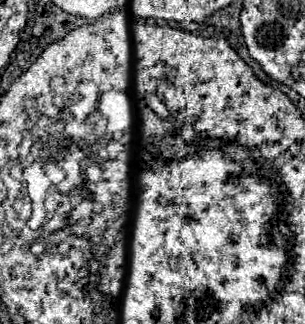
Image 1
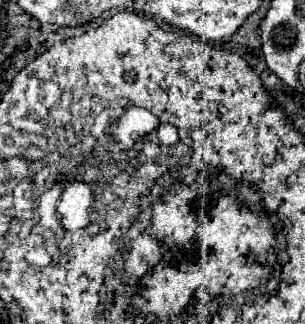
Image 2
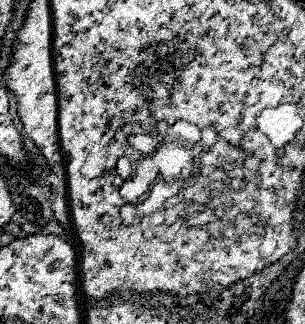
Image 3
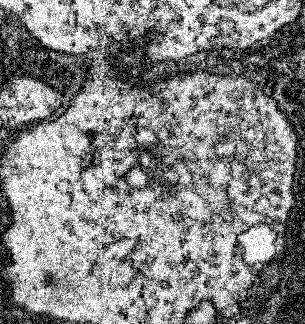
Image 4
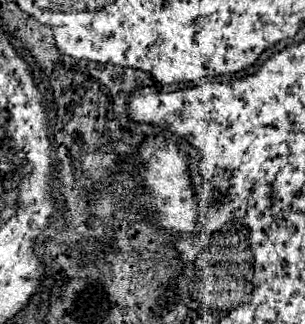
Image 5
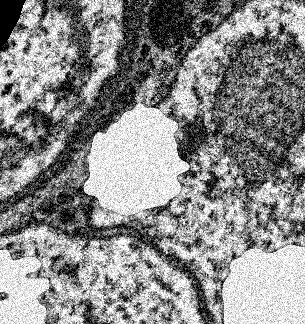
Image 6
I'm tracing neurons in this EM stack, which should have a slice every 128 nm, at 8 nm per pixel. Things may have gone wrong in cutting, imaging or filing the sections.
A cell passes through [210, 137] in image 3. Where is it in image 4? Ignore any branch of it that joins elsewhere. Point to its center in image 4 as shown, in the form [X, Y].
[84, 247]

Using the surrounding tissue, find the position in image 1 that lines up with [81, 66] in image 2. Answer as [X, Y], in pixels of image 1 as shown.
[97, 67]

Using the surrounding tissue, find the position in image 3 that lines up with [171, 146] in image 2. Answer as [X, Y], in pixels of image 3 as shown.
[119, 170]

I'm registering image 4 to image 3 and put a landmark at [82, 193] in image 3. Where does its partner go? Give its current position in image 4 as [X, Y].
[110, 112]

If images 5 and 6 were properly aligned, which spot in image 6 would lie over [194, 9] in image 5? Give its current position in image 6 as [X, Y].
[113, 322]

